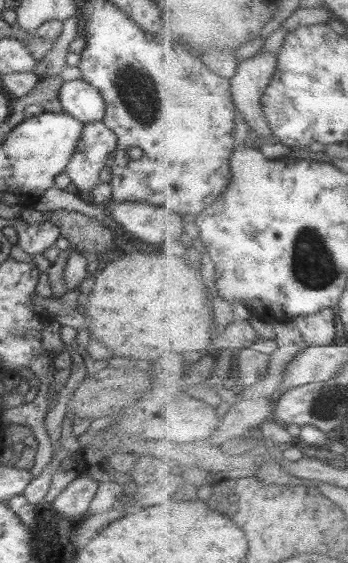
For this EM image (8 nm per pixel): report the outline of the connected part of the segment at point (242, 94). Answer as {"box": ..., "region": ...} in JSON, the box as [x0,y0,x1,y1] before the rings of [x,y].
{"box":[232,52,279,138],"region":[[[260,52],[243,60],[237,74],[232,78],[236,105],[247,115],[247,121],[251,123],[253,130],[258,132],[259,138],[274,135],[274,130],[267,120],[263,97],[277,70],[279,54]]]}

